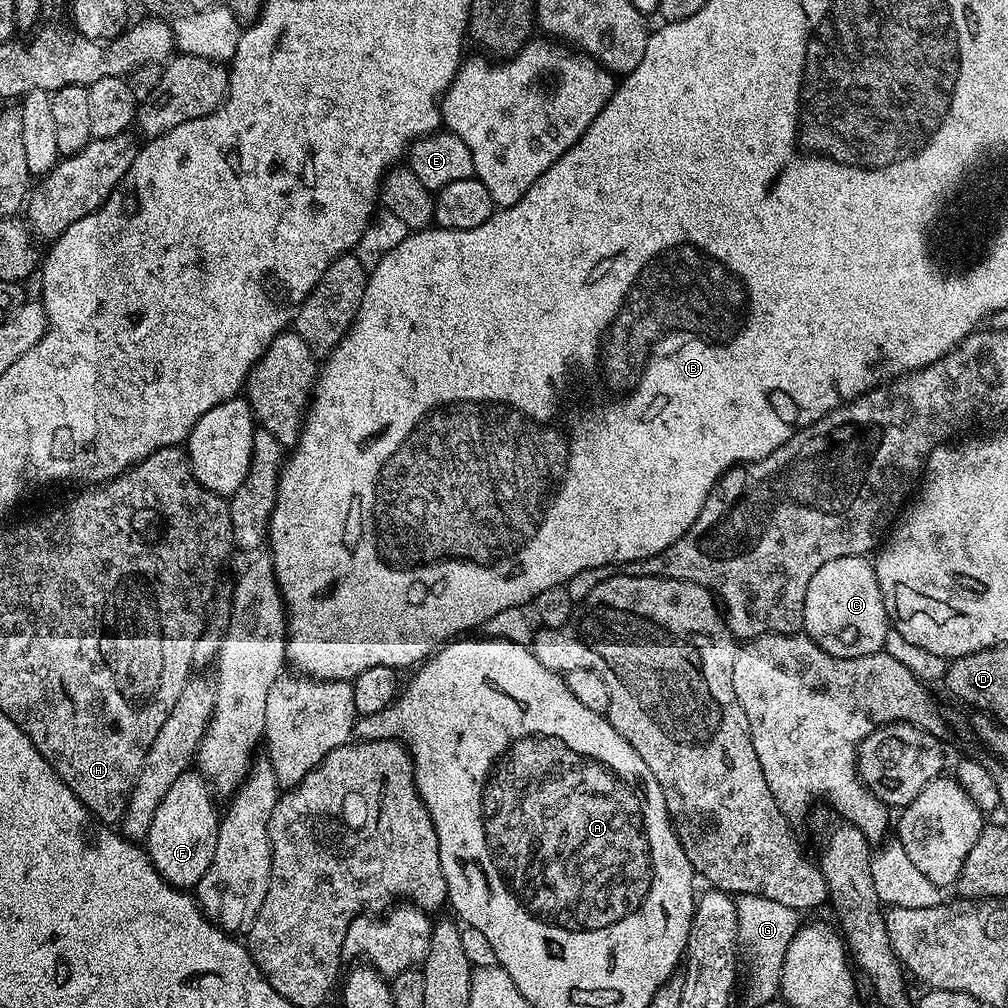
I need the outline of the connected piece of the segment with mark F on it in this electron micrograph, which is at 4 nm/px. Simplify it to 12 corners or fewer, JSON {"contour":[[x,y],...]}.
{"contour":[[183,772],[154,810],[146,851],[162,879],[195,889],[221,817],[209,781]]}

